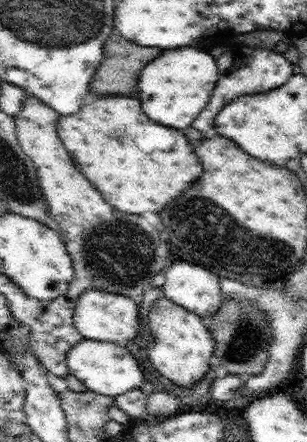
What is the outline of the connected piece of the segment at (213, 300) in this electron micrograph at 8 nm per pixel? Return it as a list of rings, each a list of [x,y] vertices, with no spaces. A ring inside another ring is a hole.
[[[179,259],[169,262],[163,274],[166,281],[161,290],[167,299],[201,318],[218,312],[224,294],[214,272]]]

